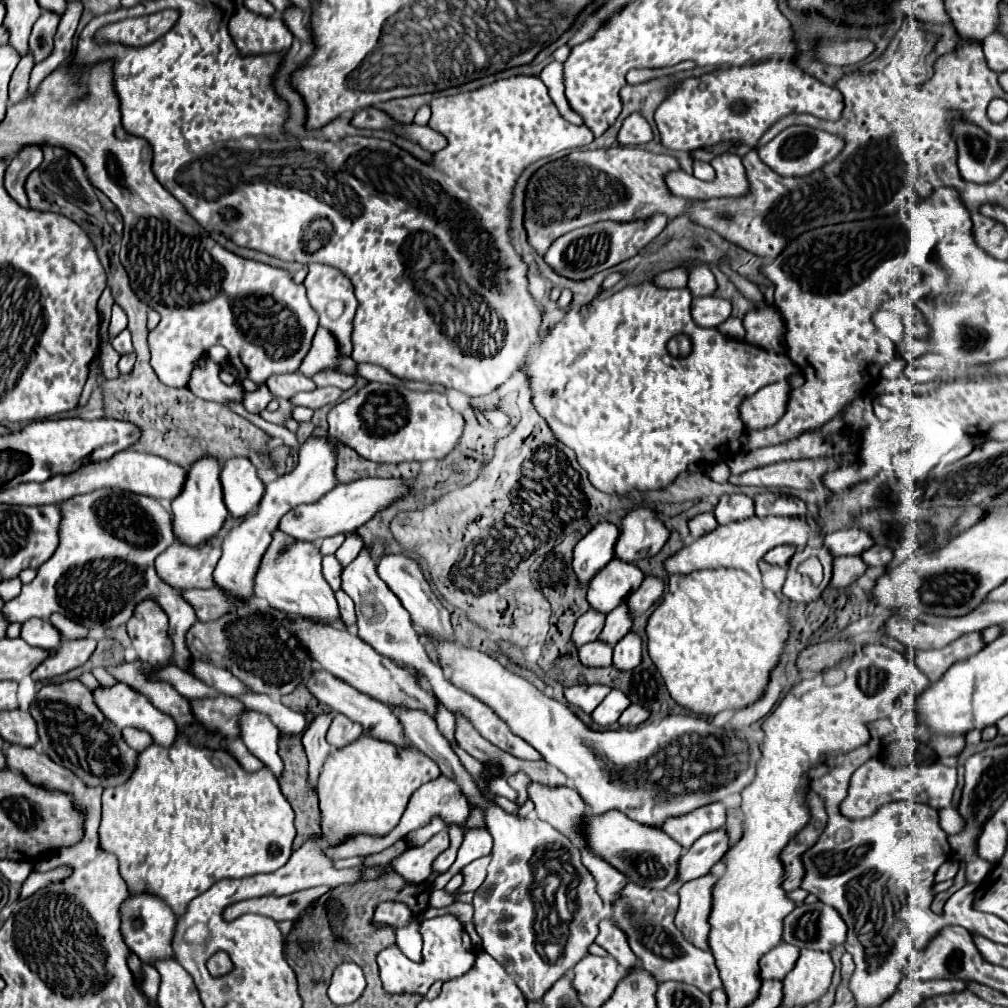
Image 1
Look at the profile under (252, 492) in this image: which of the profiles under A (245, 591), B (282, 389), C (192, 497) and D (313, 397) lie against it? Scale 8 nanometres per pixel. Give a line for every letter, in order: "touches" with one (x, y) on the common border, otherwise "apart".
A: touches (259, 502)
B: apart
C: touches (222, 489)
D: apart

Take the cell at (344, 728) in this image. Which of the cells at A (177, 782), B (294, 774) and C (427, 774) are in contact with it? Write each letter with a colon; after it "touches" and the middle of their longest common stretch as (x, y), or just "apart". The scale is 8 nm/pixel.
A: apart
B: apart
C: touches (348, 743)

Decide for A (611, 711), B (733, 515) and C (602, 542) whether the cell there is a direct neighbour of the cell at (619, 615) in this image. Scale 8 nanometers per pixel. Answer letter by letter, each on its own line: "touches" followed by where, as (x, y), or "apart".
A: apart
B: apart
C: apart

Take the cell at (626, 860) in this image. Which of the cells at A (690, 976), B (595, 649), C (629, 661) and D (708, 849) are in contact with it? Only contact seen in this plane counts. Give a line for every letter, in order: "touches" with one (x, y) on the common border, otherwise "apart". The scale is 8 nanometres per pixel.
A: touches (645, 886)
B: apart
C: apart
D: touches (678, 866)

